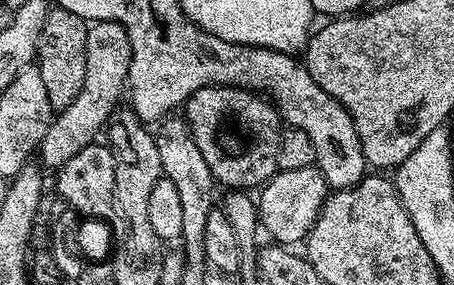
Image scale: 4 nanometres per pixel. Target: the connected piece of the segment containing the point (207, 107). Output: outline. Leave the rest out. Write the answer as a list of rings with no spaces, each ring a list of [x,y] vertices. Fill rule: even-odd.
[[[202,86],[188,98],[182,114],[221,187],[248,192],[263,186],[276,173],[282,123],[276,107],[261,95],[236,86]]]

